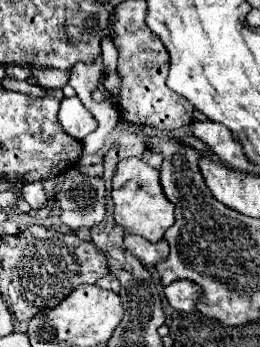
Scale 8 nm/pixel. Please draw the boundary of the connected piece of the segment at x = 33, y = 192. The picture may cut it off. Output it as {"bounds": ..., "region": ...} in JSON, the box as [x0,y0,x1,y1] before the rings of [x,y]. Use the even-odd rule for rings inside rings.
{"bounds":[22,180,46,210],"region":[[[26,180],[24,182],[24,188],[22,188],[22,196],[26,198],[26,202],[34,208],[34,210],[38,210],[38,208],[42,208],[44,204],[46,204],[46,196],[44,196],[44,188],[42,188],[42,182],[38,182],[38,180]]]}

